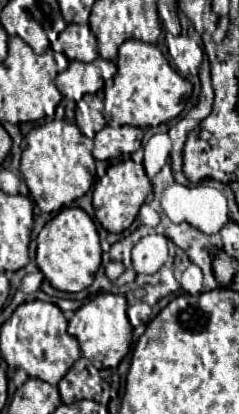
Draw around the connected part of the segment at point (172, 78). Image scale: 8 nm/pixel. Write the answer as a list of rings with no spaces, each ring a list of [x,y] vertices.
[[[126,40],[118,48],[118,72],[116,76],[105,82],[104,118],[110,126],[160,126],[184,110],[190,94],[192,84],[178,76],[164,54],[154,46],[140,40]]]

